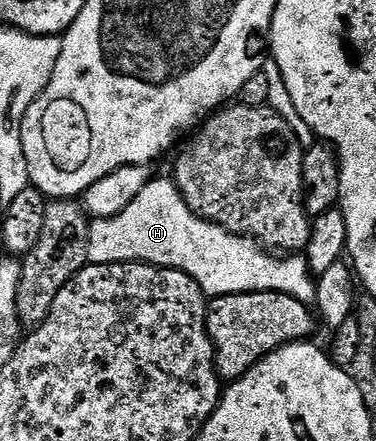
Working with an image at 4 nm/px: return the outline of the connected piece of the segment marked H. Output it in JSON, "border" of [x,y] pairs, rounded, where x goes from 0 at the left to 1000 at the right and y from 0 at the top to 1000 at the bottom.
{"border":[[[412,401],[330,481],[242,501],[229,583],[237,601],[391,594],[396,603],[487,612],[561,671],[694,658],[747,667],[787,662],[803,626],[793,621],[793,599],[745,599],[745,580],[699,562],[678,542],[622,531],[519,483],[473,429],[473,415],[441,404]]]}

